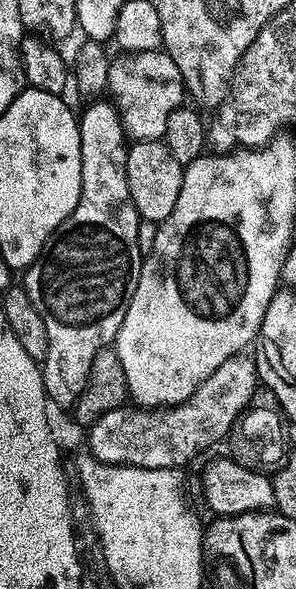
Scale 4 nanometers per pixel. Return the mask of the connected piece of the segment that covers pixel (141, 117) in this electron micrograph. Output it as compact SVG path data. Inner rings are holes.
M163 50L115 57L110 66L106 92L118 110L125 133L133 141L163 140L170 114L174 114L174 110L186 100L182 74L178 66L174 66L174 58L170 58Z

